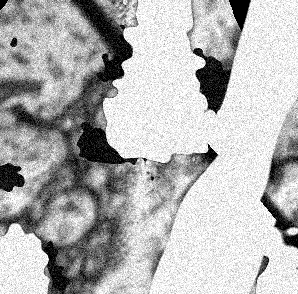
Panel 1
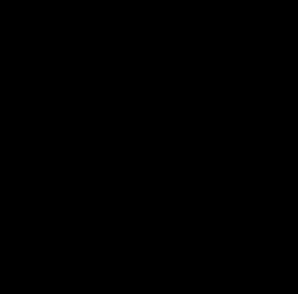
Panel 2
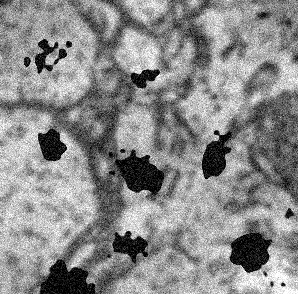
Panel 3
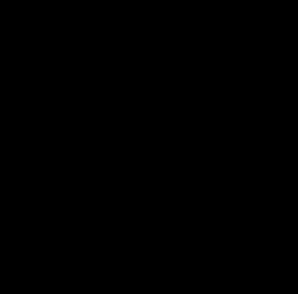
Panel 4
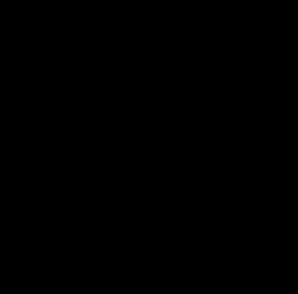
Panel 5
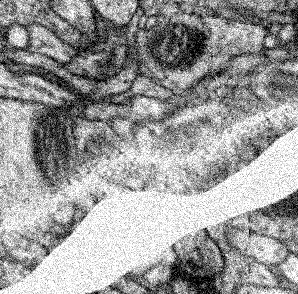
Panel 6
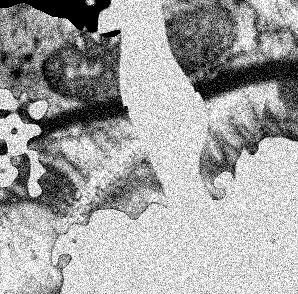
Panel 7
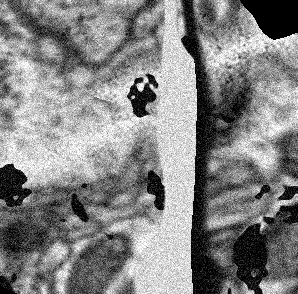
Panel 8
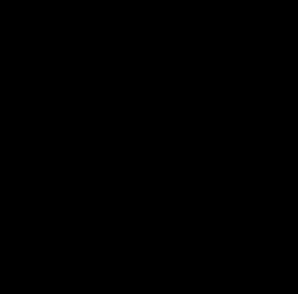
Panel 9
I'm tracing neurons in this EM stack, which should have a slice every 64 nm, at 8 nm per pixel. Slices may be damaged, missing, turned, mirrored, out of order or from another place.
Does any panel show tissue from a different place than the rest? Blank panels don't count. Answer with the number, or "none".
6

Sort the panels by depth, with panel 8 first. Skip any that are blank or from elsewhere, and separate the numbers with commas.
8, 7, 3, 1

